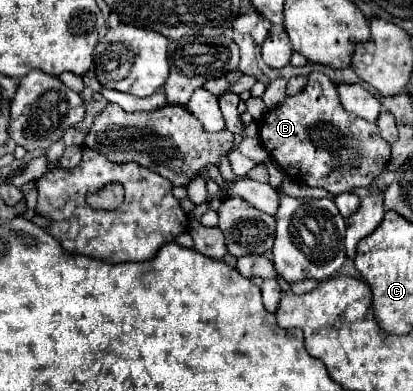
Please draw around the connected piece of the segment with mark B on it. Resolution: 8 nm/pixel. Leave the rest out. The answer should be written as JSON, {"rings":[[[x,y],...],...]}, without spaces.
{"rings":[[[311,72],[299,94],[265,114],[261,140],[281,170],[293,170],[295,180],[325,188],[335,196],[373,184],[391,162],[391,144],[381,138],[377,124],[349,114],[339,102],[337,86],[323,72]]]}

